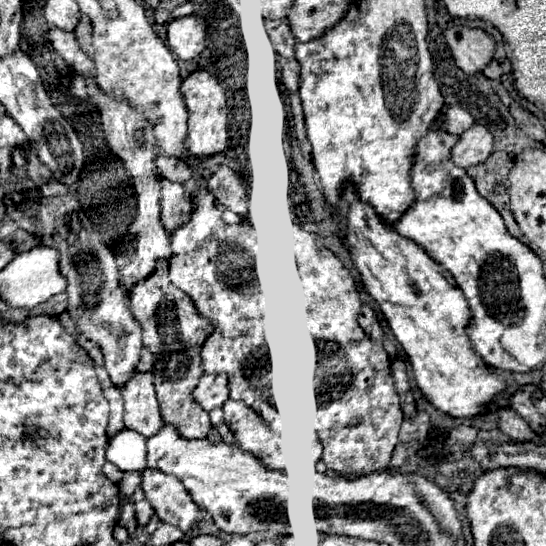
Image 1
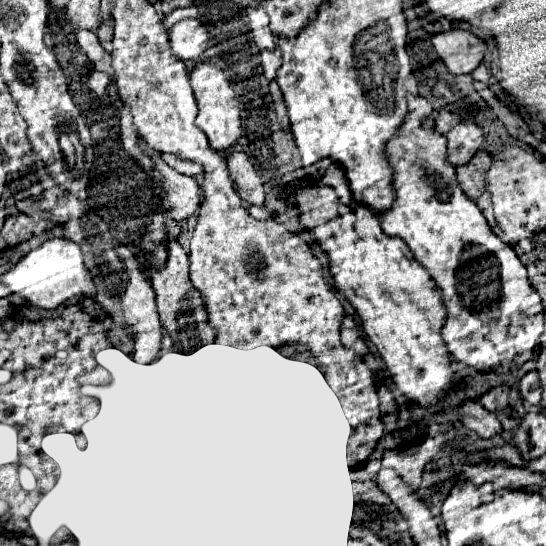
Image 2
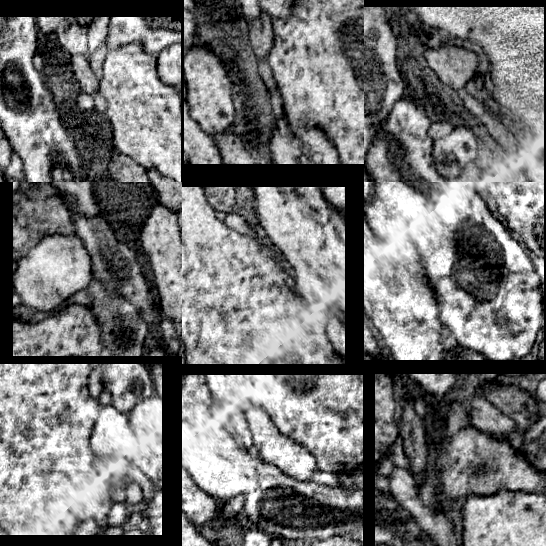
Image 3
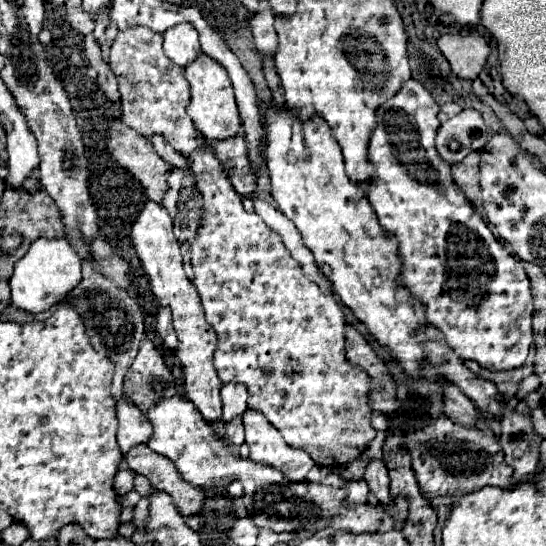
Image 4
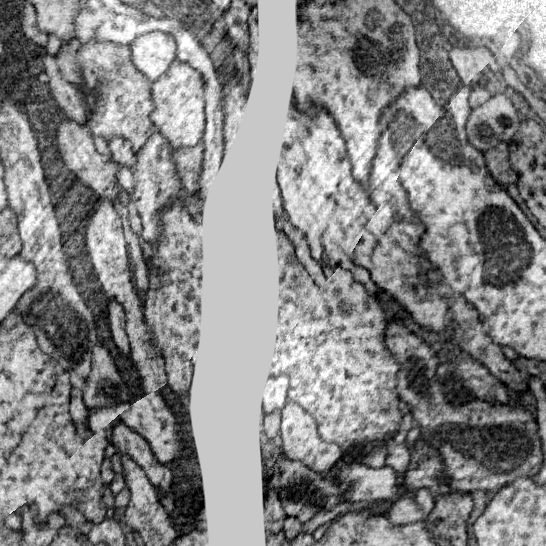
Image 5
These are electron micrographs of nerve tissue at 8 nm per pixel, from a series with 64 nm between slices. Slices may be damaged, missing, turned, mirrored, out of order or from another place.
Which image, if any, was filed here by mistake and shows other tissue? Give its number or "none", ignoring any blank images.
none

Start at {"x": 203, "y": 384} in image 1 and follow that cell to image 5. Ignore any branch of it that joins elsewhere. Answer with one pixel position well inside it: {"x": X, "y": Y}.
{"x": 274, "y": 394}

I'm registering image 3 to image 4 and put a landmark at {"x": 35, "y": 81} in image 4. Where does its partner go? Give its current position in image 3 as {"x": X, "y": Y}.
{"x": 26, "y": 104}

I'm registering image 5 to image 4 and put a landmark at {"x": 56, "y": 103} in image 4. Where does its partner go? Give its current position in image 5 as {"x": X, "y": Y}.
{"x": 15, "y": 114}

